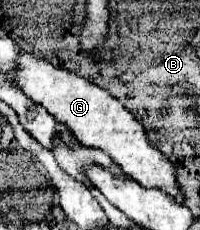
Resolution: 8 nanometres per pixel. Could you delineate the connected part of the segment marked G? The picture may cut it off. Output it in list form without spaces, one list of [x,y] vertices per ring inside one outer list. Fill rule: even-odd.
[[[22,52],[22,60],[18,60],[16,80],[26,96],[32,96],[32,100],[42,104],[58,122],[66,124],[80,144],[106,152],[128,176],[138,180],[138,184],[164,188],[164,192],[174,196],[176,202],[184,202],[184,196],[176,188],[174,166],[170,164],[170,160],[166,160],[160,150],[154,150],[148,144],[144,126],[136,122],[134,116],[106,90],[84,80],[78,74],[54,68],[50,62],[26,52]]]

